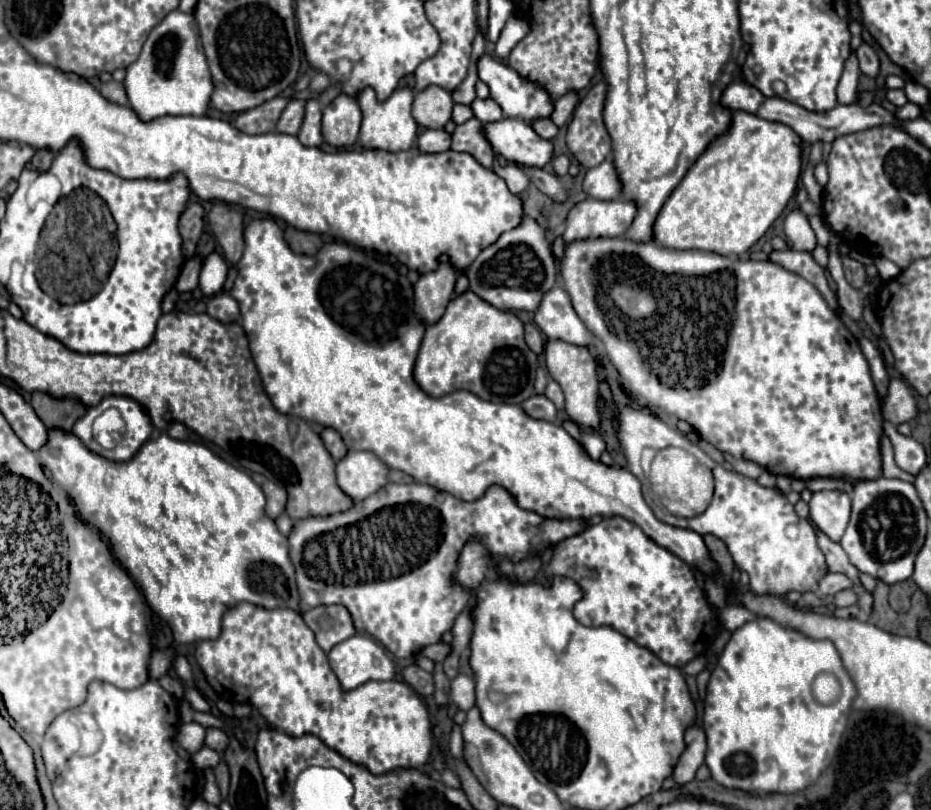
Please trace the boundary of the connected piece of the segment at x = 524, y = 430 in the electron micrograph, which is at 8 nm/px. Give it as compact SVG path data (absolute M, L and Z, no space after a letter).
M253 219L245 231L243 231L243 239L245 239L245 249L243 249L243 257L239 261L239 273L235 279L233 289L231 289L231 297L239 303L239 311L241 311L241 325L245 329L245 335L249 337L249 349L253 353L255 365L259 369L265 393L269 395L269 399L273 401L275 409L287 415L295 415L313 423L319 423L323 427L331 427L335 429L347 449L357 449L357 451L371 451L377 457L381 457L381 461L385 461L387 467L391 469L399 469L407 475L411 475L417 483L425 483L431 485L439 491L451 493L463 501L475 501L479 499L491 485L501 485L505 487L523 509L535 511L543 517L553 517L553 519L591 519L595 515L601 517L611 517L611 515L619 515L625 517L627 521L633 521L635 525L641 527L641 531L655 541L657 545L661 545L663 549L669 549L673 555L681 557L681 561L685 561L687 565L695 567L697 571L701 571L705 577L715 577L721 575L717 563L713 561L703 537L699 533L693 533L691 529L681 529L681 527L673 527L667 525L663 521L659 521L653 511L649 509L649 505L645 503L643 495L641 495L641 483L637 477L633 477L633 473L629 473L629 469L625 467L617 467L617 465L605 465L601 461L593 461L587 451L583 449L583 445L579 441L575 441L561 425L549 423L549 421L537 421L531 419L519 405L505 405L505 403L491 403L491 401L483 401L477 395L469 393L469 391L455 391L443 397L431 397L425 391L421 391L421 387L413 381L413 365L417 359L417 351L425 333L425 325L417 319L415 315L415 297L413 297L413 285L407 281L405 275L399 275L391 265L381 263L377 257L371 257L367 251L357 249L349 243L327 243L323 245L323 249L315 255L315 257L307 257L307 255L297 255L289 249L289 245L283 239L283 231L279 229L279 225L273 219Z

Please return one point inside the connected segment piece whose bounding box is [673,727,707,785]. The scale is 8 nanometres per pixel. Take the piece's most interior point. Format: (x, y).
(695, 753)

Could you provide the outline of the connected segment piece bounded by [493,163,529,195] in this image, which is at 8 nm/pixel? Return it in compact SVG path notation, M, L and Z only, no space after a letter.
M509 163L509 165L505 165L505 167L497 167L497 169L493 169L493 171L495 171L499 177L505 179L509 191L515 193L515 195L519 195L521 191L525 191L525 187L529 185L529 177L527 177L525 171L523 171L521 167L517 167L515 163Z

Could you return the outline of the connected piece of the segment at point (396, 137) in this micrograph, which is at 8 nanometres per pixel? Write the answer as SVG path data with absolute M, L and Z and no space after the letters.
M367 87L363 91L363 95L357 97L361 113L363 113L361 133L359 133L359 141L361 141L363 149L381 149L381 151L389 151L389 153L399 153L399 151L413 147L413 141L417 137L417 123L411 115L413 97L415 97L415 91L409 87L395 89L395 93L385 103L377 101L375 91L371 87Z

